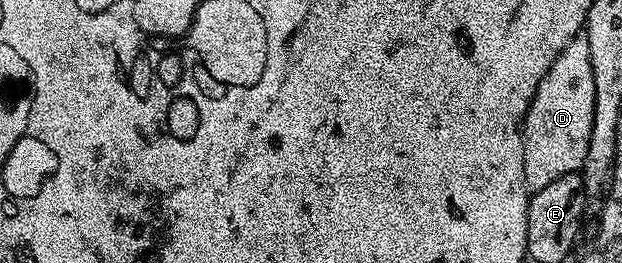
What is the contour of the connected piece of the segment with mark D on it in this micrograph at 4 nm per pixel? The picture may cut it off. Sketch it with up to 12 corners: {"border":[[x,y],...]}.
{"border":[[588,40],[557,56],[524,117],[537,187],[583,171],[594,128]]}

